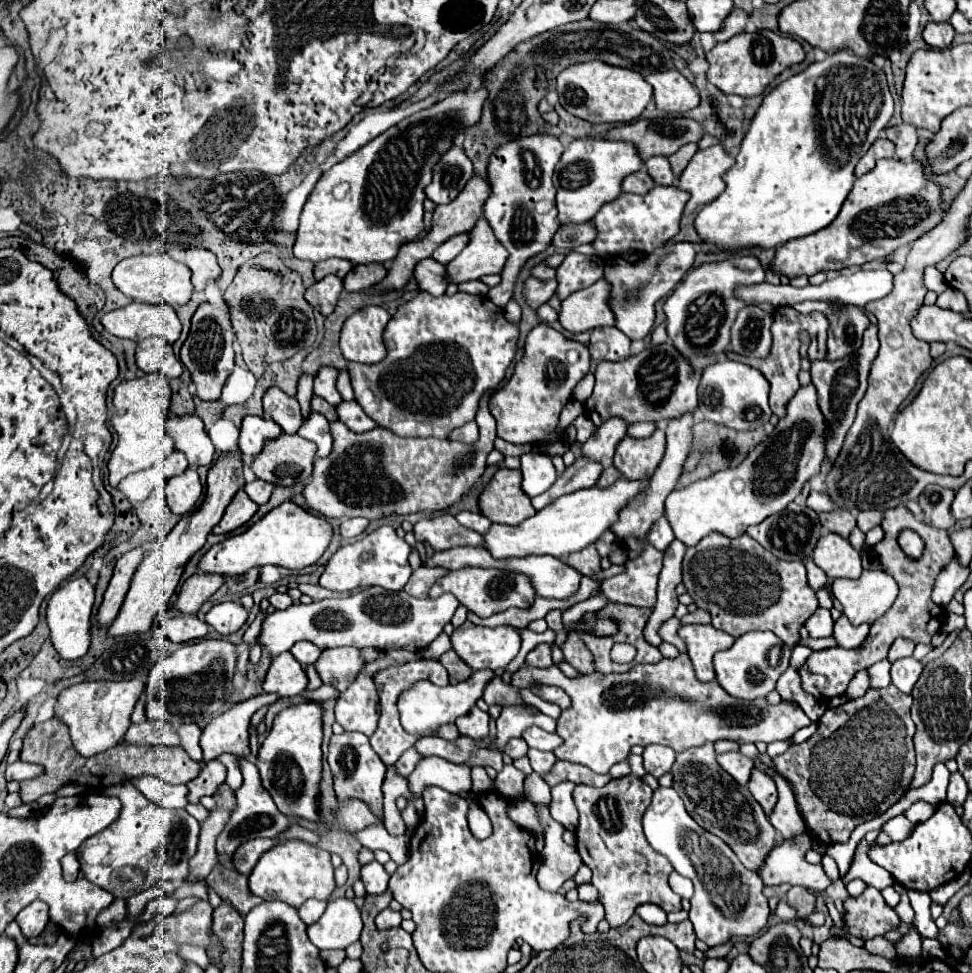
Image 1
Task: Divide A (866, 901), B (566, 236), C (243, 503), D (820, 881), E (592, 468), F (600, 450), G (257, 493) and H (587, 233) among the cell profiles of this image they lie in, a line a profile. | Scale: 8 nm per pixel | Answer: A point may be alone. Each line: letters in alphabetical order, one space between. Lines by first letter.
A
B H
C
D
E
F
G

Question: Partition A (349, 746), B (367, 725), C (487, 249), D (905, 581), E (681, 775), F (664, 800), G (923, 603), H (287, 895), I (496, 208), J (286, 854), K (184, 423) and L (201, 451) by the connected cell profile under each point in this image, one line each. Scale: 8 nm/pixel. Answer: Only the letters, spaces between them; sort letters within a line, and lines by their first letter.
A
B
C
D G
E
F
H J
I
K L

